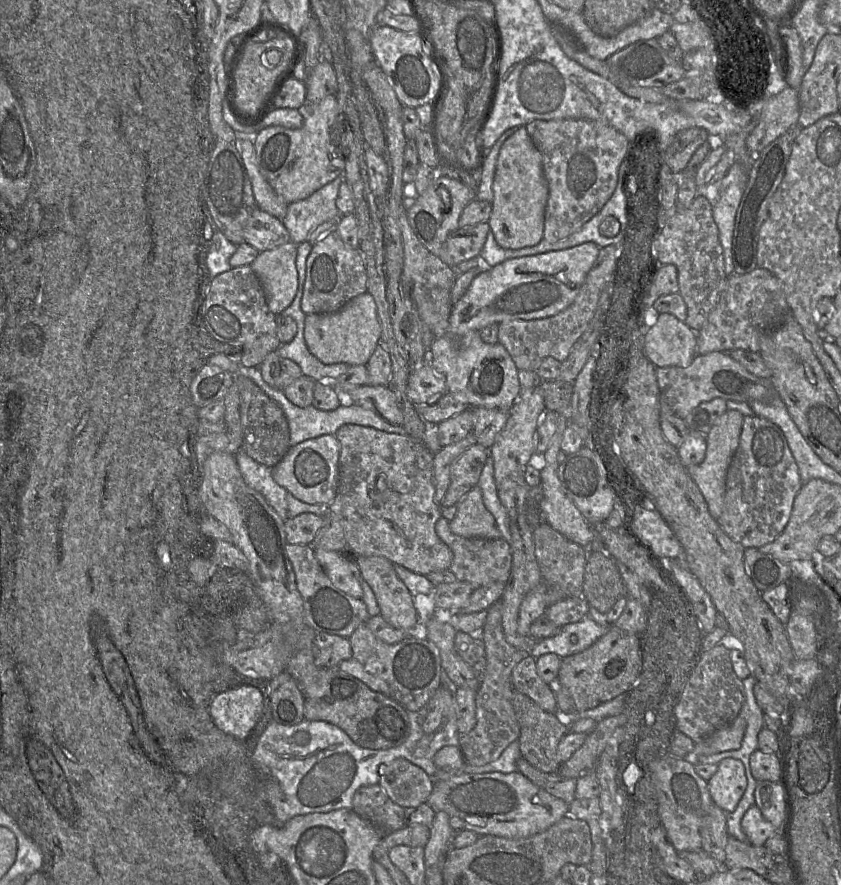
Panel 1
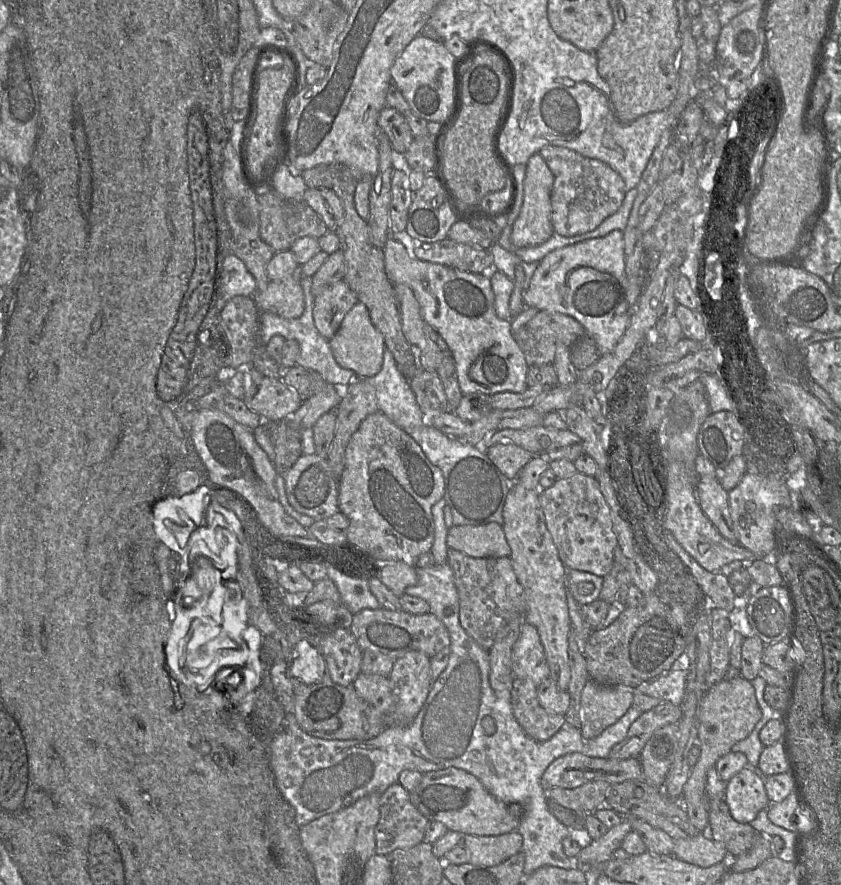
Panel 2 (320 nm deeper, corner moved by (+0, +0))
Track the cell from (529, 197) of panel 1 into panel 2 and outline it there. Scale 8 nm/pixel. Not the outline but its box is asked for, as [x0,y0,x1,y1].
[511,153,554,248]

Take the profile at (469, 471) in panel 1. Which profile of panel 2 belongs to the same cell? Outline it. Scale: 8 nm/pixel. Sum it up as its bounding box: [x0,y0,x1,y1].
[486,444,534,480]

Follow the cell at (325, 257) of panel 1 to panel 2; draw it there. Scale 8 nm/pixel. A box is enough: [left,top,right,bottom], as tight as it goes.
[313,280,358,341]

